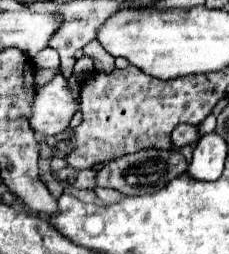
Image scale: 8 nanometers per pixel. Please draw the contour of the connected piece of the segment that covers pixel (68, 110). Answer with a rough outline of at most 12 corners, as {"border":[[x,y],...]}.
{"border":[[56,75],[36,89],[28,123],[40,135],[70,125],[76,103]]}

